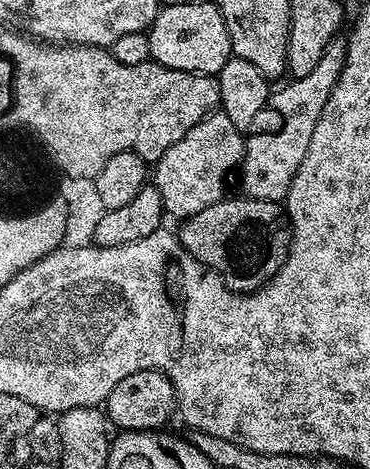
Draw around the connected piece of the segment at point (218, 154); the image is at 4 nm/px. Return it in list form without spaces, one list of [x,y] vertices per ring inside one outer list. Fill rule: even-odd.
[[[212,112],[189,128],[153,166],[153,184],[161,192],[164,211],[182,220],[197,216],[197,212],[205,212],[205,208],[222,201],[225,198],[223,181],[231,169],[232,173],[242,163],[244,145],[244,131],[222,112]]]

